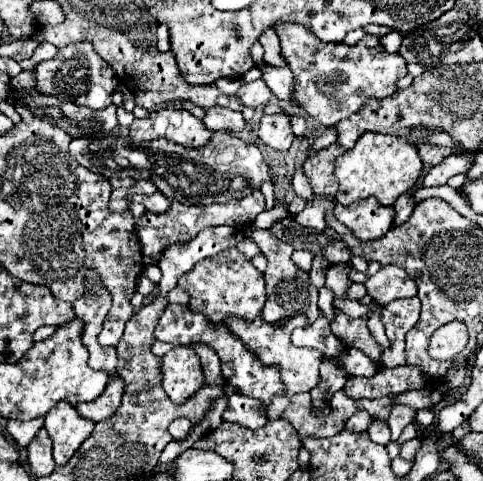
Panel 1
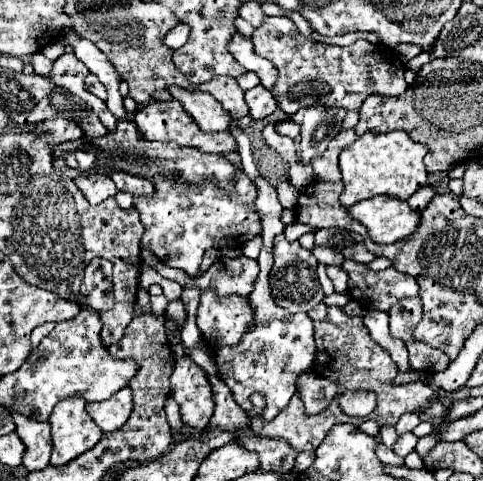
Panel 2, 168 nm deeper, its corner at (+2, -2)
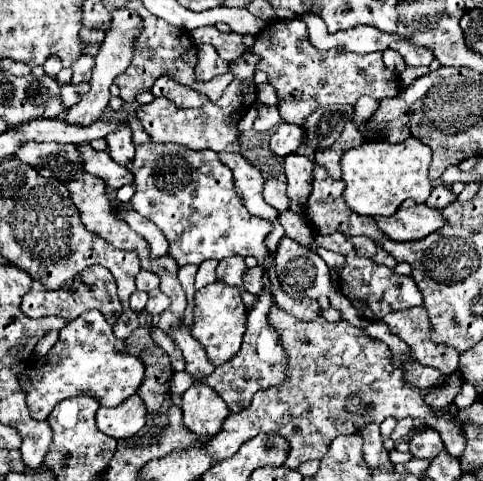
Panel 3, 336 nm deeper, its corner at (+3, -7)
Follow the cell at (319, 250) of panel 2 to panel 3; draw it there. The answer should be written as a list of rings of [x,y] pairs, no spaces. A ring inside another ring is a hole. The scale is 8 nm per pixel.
[[[285,211],[279,215],[279,221],[285,229],[285,235],[289,235],[291,239],[303,243],[305,247],[313,249],[313,231],[311,227],[307,225],[307,221],[303,219],[303,215],[297,215],[295,211]]]

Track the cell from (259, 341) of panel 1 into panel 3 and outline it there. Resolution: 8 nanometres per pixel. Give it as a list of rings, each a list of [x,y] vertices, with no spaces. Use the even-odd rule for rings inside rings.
[[[215,281],[195,293],[195,307],[197,307],[197,313],[195,313],[195,323],[191,327],[191,335],[203,345],[203,349],[207,351],[207,357],[215,365],[231,359],[241,347],[241,339],[245,333],[243,321],[247,321],[245,303],[241,303],[239,289]]]

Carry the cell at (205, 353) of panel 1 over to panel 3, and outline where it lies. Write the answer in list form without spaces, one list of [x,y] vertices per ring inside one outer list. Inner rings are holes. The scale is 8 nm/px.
[[[183,265],[179,267],[179,281],[183,285],[183,291],[187,295],[187,309],[185,309],[185,317],[183,317],[183,325],[185,327],[193,327],[193,315],[195,315],[195,273],[197,267],[195,265]]]

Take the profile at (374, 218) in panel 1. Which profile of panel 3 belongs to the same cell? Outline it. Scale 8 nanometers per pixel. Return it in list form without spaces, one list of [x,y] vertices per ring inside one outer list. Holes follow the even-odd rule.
[[[405,201],[389,217],[373,217],[377,227],[393,241],[415,241],[423,239],[429,233],[441,229],[445,225],[441,213],[427,205],[419,205],[415,201]]]

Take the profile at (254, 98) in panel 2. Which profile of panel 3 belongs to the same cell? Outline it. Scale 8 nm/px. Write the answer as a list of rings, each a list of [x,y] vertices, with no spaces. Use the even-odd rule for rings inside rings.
[[[255,101],[253,107],[257,109],[257,119],[253,123],[253,129],[255,131],[269,131],[273,127],[277,127],[281,123],[281,117],[279,117],[279,111],[275,105],[265,105],[261,101]]]

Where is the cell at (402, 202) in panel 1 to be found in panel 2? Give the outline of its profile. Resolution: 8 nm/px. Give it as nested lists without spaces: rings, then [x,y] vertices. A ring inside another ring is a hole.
[[[424,186],[422,190],[418,190],[412,198],[410,198],[410,204],[414,206],[414,210],[424,210],[428,204],[430,204],[430,200],[436,196],[436,188],[432,188],[432,186]]]

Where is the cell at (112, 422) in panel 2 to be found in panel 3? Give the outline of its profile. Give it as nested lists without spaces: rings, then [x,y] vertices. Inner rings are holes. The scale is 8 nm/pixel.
[[[133,395],[125,399],[119,407],[99,407],[97,409],[97,427],[113,439],[129,439],[145,425],[145,405]]]

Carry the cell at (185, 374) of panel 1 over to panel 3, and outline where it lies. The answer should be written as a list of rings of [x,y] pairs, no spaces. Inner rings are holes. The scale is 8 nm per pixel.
[[[193,383],[183,393],[181,409],[185,427],[199,437],[211,437],[221,431],[221,423],[229,415],[225,401],[205,383]]]

